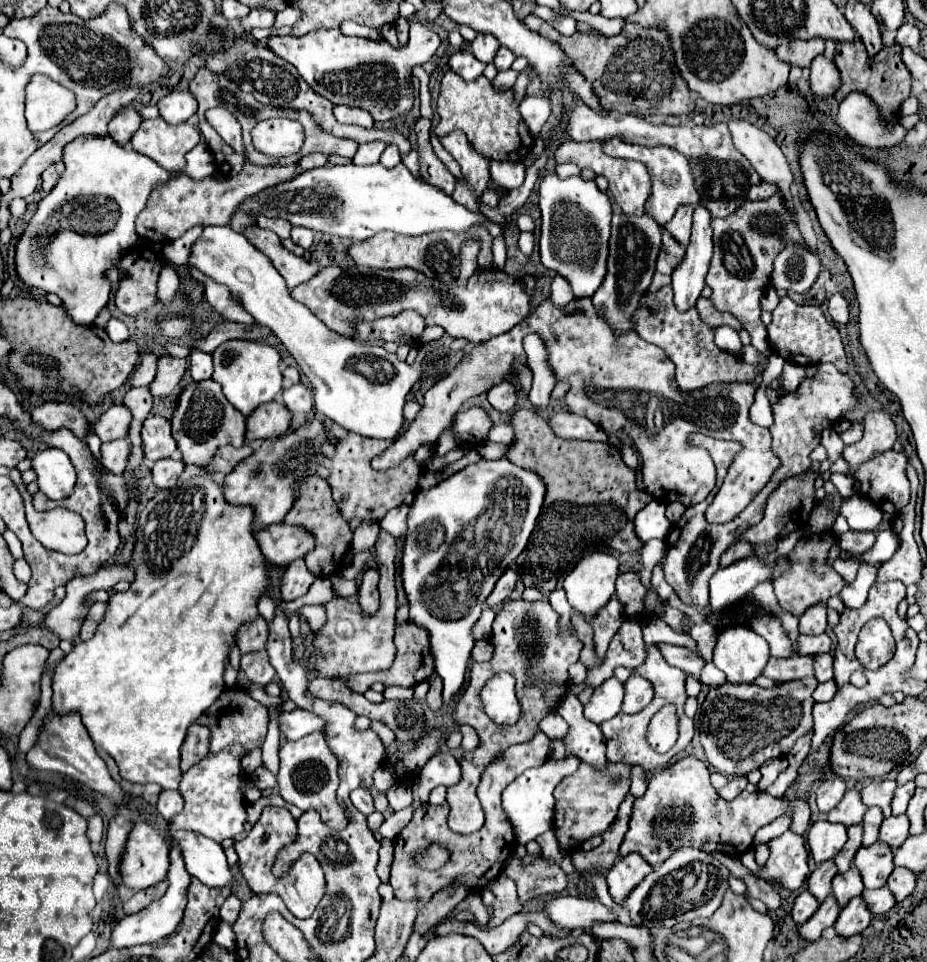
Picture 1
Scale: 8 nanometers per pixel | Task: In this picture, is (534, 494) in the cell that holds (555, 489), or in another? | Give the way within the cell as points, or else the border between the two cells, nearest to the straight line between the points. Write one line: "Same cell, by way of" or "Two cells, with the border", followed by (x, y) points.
Two cells, with the border (506, 458), (518, 465), (518, 467), (523, 467), (539, 475), (546, 486), (544, 504), (535, 524), (535, 529), (526, 548), (515, 560), (515, 564)

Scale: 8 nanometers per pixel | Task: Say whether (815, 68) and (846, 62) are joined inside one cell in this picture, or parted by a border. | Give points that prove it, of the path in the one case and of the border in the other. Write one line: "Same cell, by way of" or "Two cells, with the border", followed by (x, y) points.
Two cells, with the border (833, 61), (841, 73), (841, 87), (838, 89), (838, 91), (836, 91), (836, 93), (834, 93), (834, 96)

